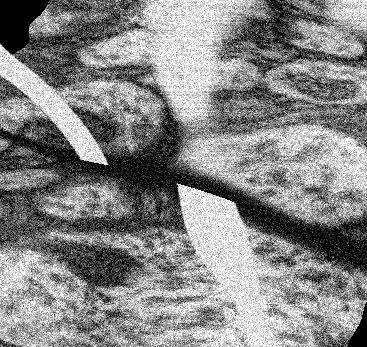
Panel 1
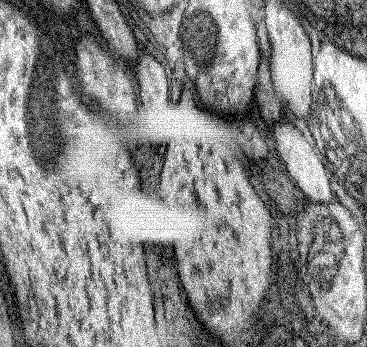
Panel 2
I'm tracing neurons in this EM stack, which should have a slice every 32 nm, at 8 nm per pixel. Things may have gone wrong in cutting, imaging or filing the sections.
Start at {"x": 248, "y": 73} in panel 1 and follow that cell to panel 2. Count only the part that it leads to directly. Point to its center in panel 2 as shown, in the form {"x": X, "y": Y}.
{"x": 304, "y": 165}

